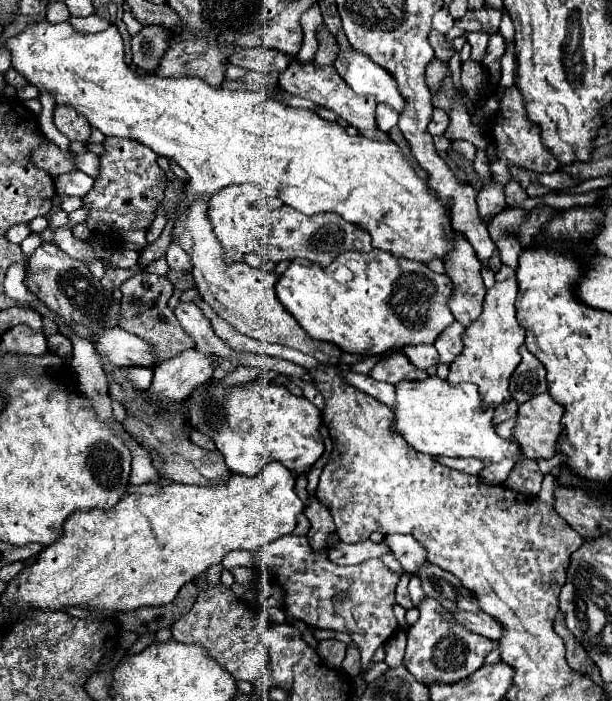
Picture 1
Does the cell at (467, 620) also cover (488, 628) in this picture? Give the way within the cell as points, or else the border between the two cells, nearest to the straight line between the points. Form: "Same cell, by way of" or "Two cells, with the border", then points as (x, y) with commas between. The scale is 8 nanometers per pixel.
Same cell, by way of (469, 625)

